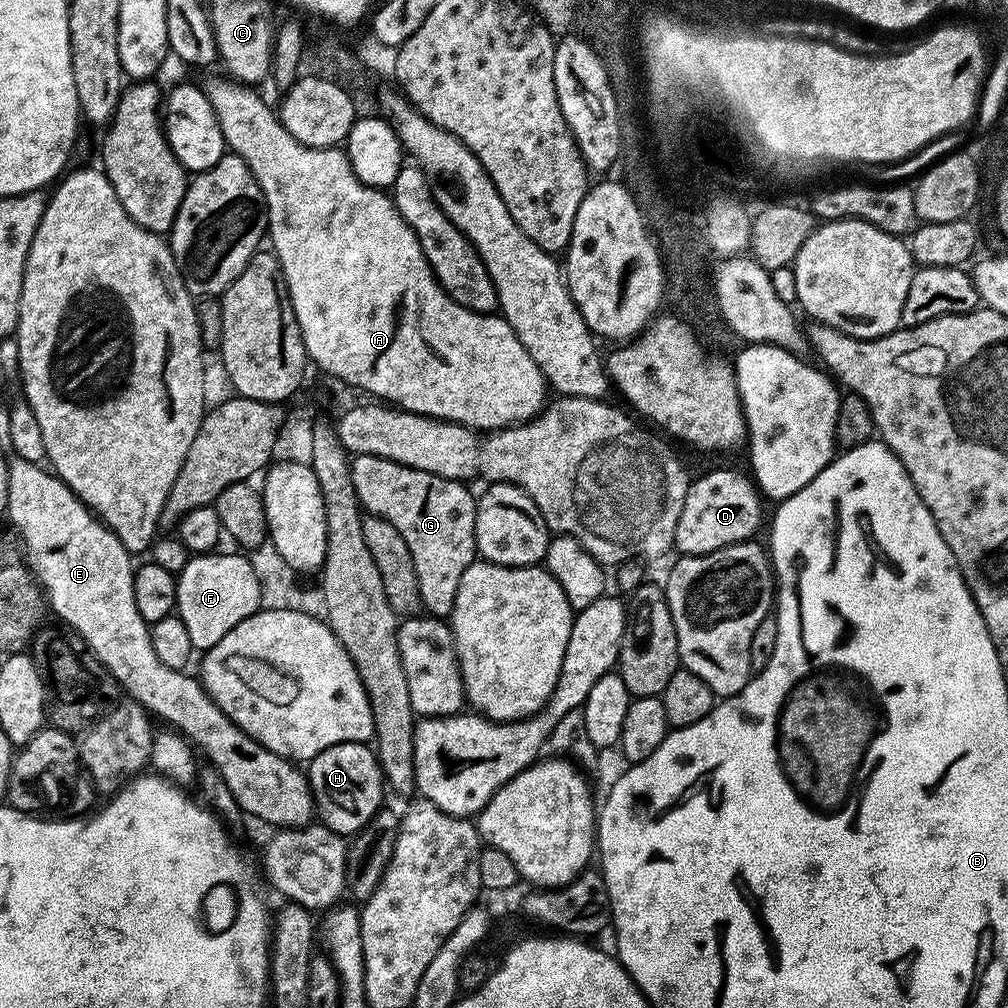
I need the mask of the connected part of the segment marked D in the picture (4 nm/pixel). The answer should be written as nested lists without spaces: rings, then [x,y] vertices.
[[[708,472],[686,489],[681,516],[677,518],[674,545],[677,553],[701,556],[725,548],[728,544],[738,544],[741,540],[755,537],[755,532],[760,528],[761,497],[753,481],[745,476],[739,476],[736,472]]]

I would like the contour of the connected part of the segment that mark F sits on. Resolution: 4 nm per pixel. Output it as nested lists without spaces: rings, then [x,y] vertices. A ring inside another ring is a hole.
[[[196,554],[192,561],[175,577],[175,611],[190,634],[193,649],[212,648],[238,622],[261,611],[260,587],[252,569],[252,561],[244,556],[216,556],[217,554]]]

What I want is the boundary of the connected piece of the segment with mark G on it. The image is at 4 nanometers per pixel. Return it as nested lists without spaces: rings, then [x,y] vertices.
[[[409,466],[402,476],[398,474],[398,480],[400,482],[388,482],[388,486],[376,486],[352,476],[352,486],[359,503],[365,509],[368,507],[369,513],[392,523],[394,530],[402,534],[406,546],[410,546],[410,558],[414,558],[414,570],[418,574],[421,605],[433,617],[447,617],[454,606],[462,574],[466,574],[478,556],[476,500],[461,481],[448,480],[419,466]]]

